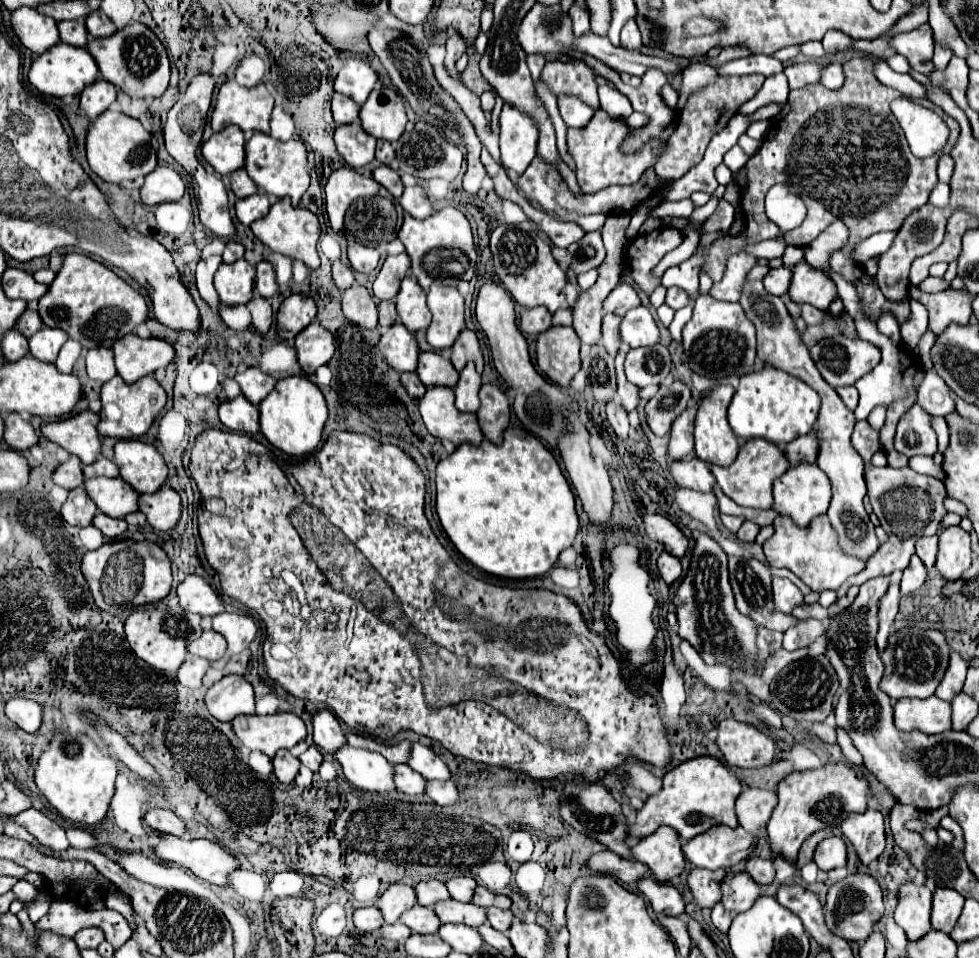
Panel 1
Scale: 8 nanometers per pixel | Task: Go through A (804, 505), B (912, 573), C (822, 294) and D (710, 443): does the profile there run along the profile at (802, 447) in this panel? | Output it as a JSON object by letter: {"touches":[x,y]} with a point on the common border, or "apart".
{"A":{"touches":[802,462]},"B":"apart","C":"apart","D":"apart"}

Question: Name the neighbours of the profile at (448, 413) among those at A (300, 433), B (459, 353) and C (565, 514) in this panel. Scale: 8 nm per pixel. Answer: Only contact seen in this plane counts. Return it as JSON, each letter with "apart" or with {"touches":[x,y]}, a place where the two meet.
{"A":"apart","B":"apart","C":{"touches":[471,443]}}

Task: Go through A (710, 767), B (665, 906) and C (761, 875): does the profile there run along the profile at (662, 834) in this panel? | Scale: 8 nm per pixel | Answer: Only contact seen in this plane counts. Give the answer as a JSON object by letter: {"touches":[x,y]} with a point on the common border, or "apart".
{"A":{"touches":[659,827]},"B":{"touches":[659,881]},"C":"apart"}

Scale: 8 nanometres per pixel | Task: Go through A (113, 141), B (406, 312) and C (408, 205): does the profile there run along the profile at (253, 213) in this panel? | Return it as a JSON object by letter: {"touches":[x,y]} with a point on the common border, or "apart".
{"A":"apart","B":"apart","C":"apart"}

